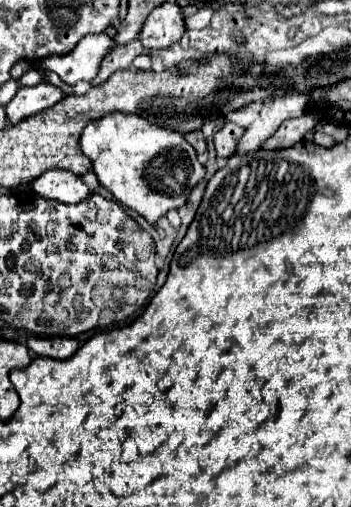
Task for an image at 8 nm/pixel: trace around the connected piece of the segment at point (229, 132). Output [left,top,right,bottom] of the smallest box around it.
[213,121,245,157]

